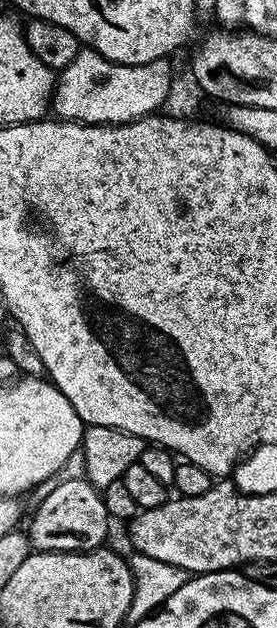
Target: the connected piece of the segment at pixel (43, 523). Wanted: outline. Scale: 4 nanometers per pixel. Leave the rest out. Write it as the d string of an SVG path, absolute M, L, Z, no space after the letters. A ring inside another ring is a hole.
M84 477L69 478L61 482L41 503L29 522L27 533L29 545L34 551L46 554L86 554L89 550L99 550L106 545L111 519L102 491L92 486Z

